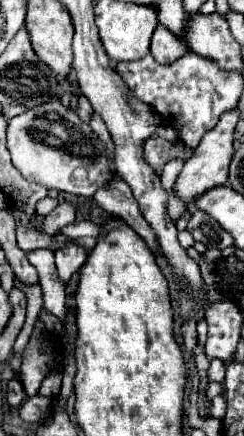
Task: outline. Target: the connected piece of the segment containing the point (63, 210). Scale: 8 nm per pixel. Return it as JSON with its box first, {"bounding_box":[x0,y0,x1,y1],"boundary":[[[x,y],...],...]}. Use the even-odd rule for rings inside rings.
{"bounding_box":[41,200,77,236],"boundary":[[[65,200],[59,202],[57,208],[45,216],[45,222],[43,222],[41,230],[47,236],[53,236],[61,226],[67,226],[67,224],[75,222],[75,212],[77,210],[75,210],[75,206],[71,202],[65,202]]]}

